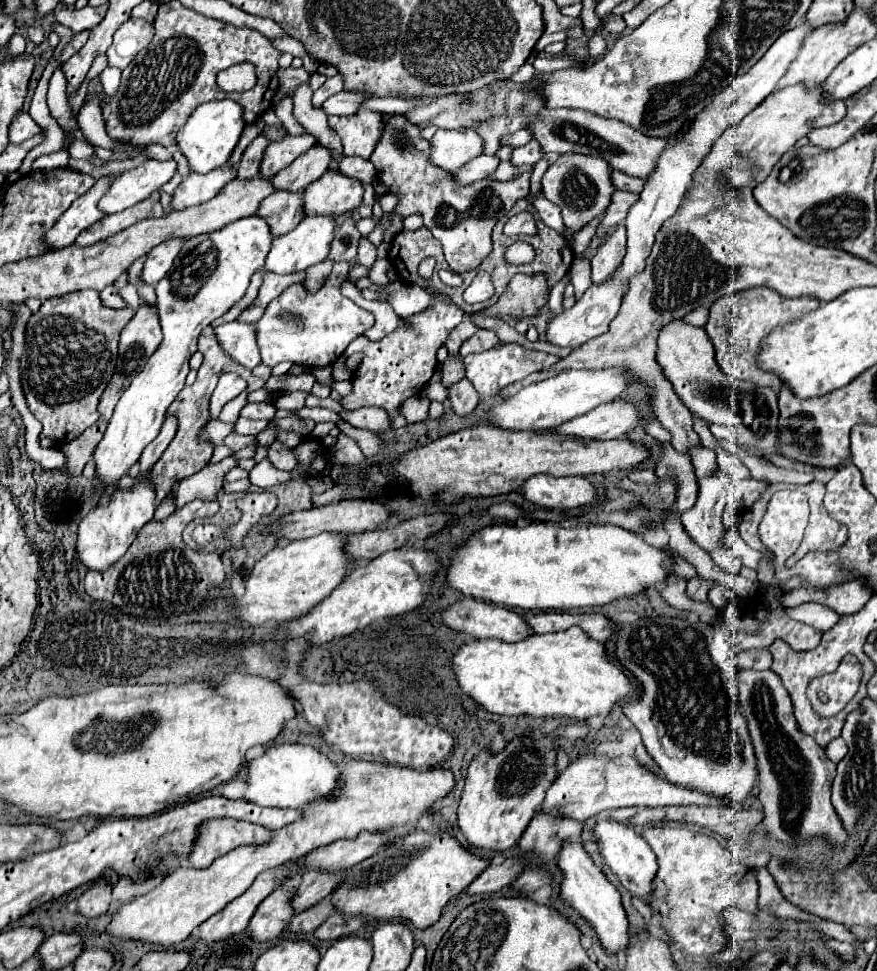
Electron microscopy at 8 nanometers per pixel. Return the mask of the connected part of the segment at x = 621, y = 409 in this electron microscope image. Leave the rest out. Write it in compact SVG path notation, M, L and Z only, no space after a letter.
M615 400L609 404L601 404L599 408L593 408L591 412L577 416L575 420L563 422L551 432L587 440L615 440L635 428L641 420L643 418L633 404L629 404L627 400Z

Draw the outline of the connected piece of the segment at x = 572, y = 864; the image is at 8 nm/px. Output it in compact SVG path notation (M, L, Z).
M565 842L561 854L559 854L559 868L565 874L563 886L561 886L561 898L573 906L585 920L589 920L603 944L603 948L609 954L623 952L629 944L629 924L625 910L621 906L621 896L617 888L605 878L605 874L593 864L591 856L583 850L579 842Z

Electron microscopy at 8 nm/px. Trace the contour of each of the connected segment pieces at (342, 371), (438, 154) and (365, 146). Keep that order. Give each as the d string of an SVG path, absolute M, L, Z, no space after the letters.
M341 355L332 365L332 378L335 381L350 380L352 378L352 371L346 367L346 359L346 356Z
M473 128L437 130L431 138L431 164L443 170L459 170L467 160L479 156L483 150L483 140Z
M361 110L355 116L329 116L329 128L341 136L345 156L369 158L383 136L387 112Z

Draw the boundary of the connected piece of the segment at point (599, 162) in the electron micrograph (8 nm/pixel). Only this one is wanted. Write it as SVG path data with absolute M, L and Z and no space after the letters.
M563 154L555 164L547 168L541 178L541 192L553 204L559 204L561 216L567 228L579 232L589 220L599 216L611 202L615 186L611 184L613 168L603 160L603 156L587 156L587 154Z

